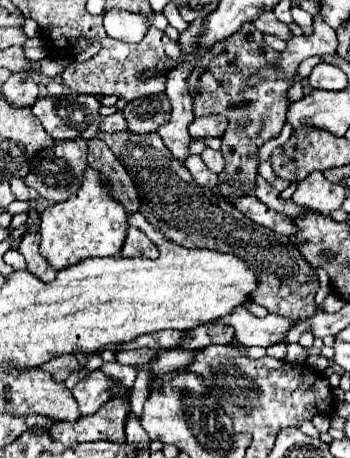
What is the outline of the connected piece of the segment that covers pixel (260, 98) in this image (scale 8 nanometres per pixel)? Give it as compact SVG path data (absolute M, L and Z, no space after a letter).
M245 22L237 34L229 40L221 40L213 46L213 50L205 56L205 60L193 70L189 76L189 92L193 96L193 112L195 116L221 114L227 116L227 134L223 136L223 158L225 170L219 174L219 192L225 198L247 196L255 186L257 176L257 150L273 136L279 136L285 124L285 108L289 104L289 80L267 80L257 82L255 86L247 86L247 80L257 76L261 68L269 62L275 62L279 52L265 44L263 32L259 32L253 22Z

